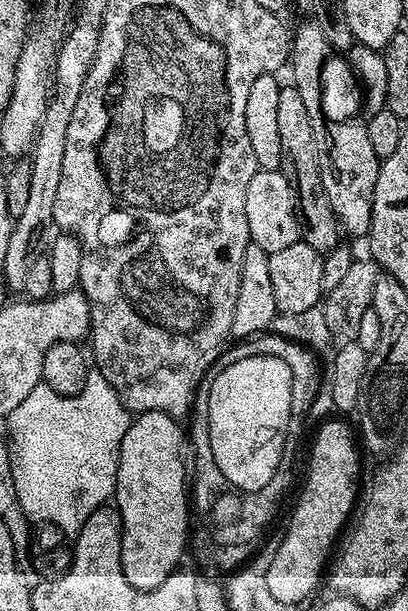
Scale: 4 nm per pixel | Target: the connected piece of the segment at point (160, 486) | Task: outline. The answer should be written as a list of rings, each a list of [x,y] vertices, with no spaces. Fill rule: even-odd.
[[[141,411],[122,437],[114,507],[120,513],[122,573],[136,591],[158,589],[181,566],[184,546],[190,543],[190,499],[188,503],[184,488],[186,439],[180,436],[180,426],[161,411]]]

